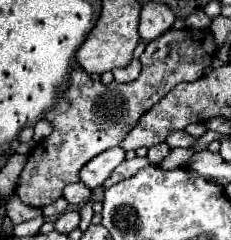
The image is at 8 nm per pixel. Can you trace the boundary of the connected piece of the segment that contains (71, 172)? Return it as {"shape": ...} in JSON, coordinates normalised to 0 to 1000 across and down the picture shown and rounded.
{"shape":[[[727,125],[693,158],[658,167],[615,250],[615,300],[597,333],[554,350],[442,350],[390,333],[364,292],[303,300],[303,350],[268,383],[268,417],[199,475],[234,550],[165,592],[121,650],[121,675],[87,725],[69,808],[121,858],[208,858],[268,817],[286,767],[338,758],[355,692],[433,633],[511,608],[537,567],[597,517],[606,483],[684,433],[762,350],[874,325],[883,283],[918,267],[926,150],[909,125]]]}

